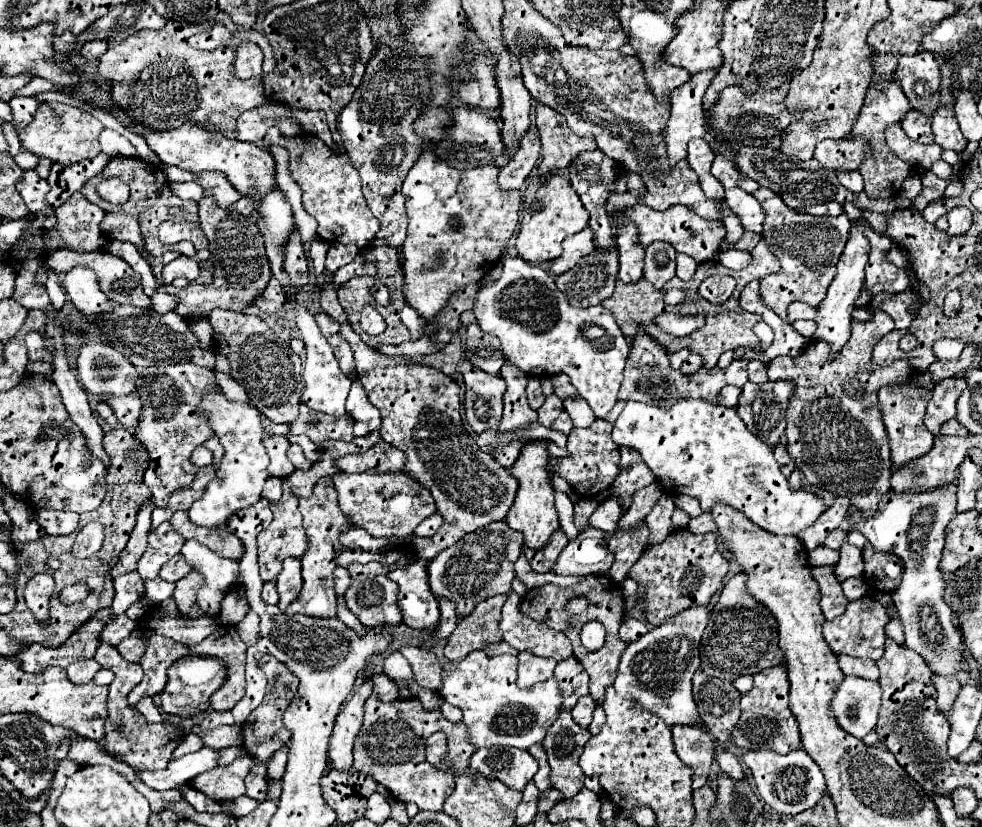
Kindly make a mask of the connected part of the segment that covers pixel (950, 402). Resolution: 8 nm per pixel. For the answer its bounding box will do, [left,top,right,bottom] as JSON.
[924,378,966,438]

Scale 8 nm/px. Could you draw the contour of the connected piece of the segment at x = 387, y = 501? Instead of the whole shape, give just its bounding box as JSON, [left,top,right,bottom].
[334,472,436,538]

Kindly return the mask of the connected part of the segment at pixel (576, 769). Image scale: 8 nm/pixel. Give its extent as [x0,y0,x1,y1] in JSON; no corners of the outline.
[544,712,590,798]

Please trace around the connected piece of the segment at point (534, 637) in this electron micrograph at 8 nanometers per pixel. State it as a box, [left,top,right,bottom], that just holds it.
[500,592,572,660]

